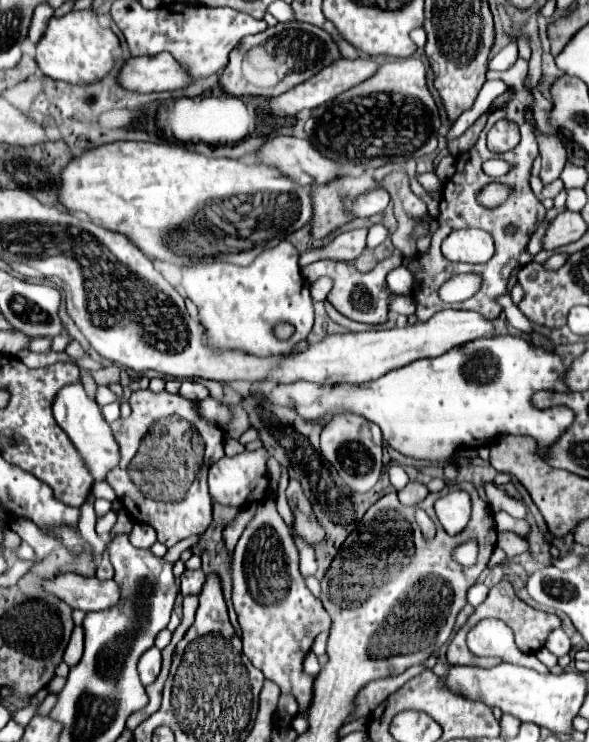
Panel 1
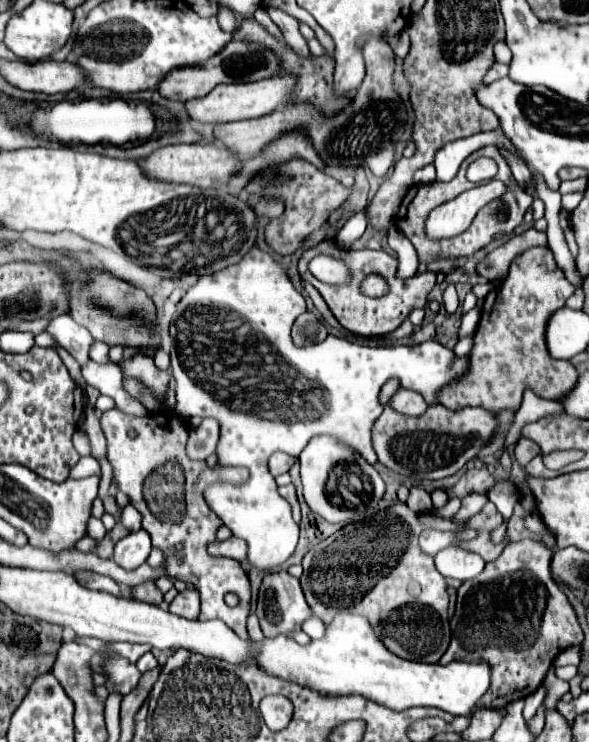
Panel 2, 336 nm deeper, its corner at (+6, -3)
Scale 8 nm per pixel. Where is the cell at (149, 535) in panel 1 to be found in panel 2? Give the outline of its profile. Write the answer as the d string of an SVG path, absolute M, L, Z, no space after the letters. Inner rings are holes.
M140 529L134 533L128 533L124 539L120 539L114 547L114 561L122 565L124 569L136 569L140 563L144 563L150 555L150 535Z

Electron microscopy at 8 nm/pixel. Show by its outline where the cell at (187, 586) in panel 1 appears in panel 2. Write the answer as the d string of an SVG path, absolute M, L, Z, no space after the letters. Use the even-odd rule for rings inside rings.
M196 589L182 591L170 603L170 613L180 615L184 619L198 619L200 613L200 593Z

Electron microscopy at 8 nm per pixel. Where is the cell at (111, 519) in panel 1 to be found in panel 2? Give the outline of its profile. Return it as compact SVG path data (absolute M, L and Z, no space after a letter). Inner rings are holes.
M126 505L120 513L120 525L126 527L128 531L138 531L140 523L142 523L142 515L132 505Z

